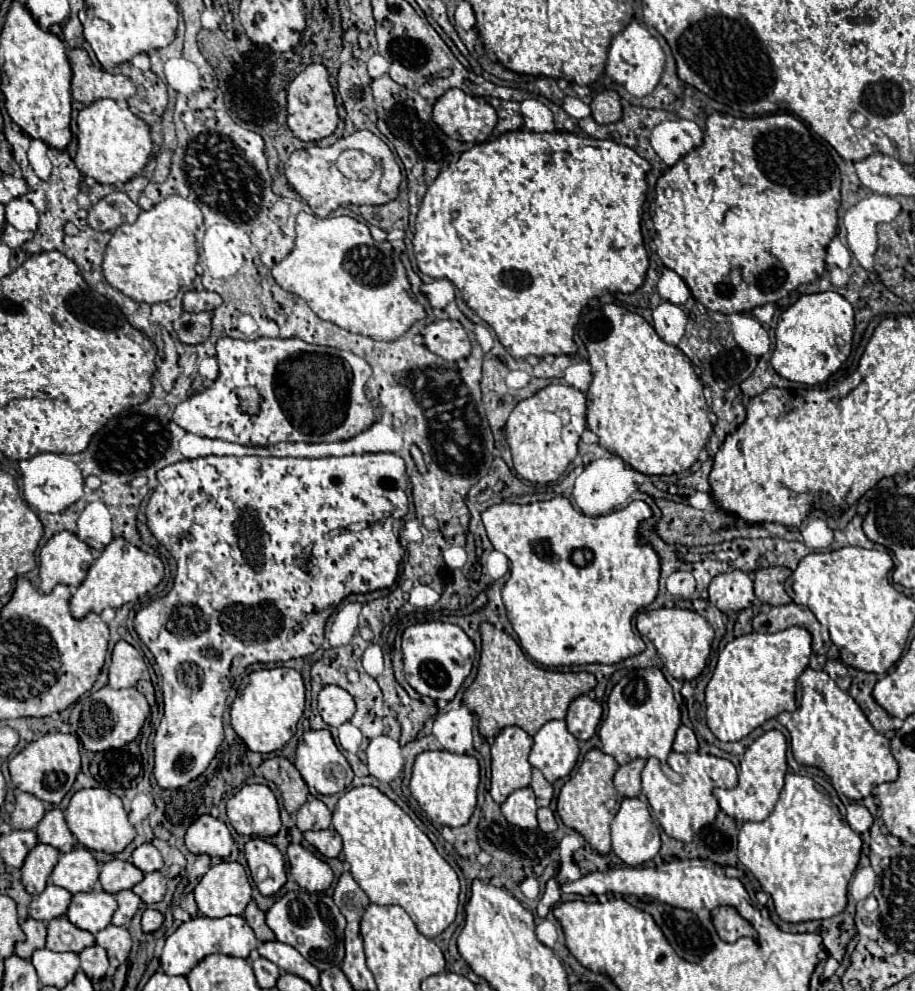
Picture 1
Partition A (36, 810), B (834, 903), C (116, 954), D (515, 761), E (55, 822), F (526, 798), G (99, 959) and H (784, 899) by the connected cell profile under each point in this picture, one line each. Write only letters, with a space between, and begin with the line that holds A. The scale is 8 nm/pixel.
A
B H
C
D
E
F
G

